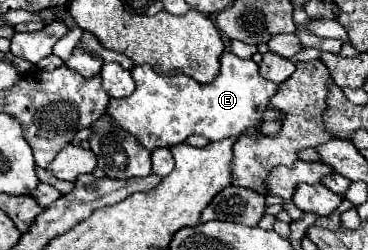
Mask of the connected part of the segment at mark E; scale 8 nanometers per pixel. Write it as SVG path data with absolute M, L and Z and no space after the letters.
M233 52L221 54L221 70L209 84L199 84L185 74L163 76L163 74L157 74L151 66L135 66L131 74L137 84L135 92L127 98L111 98L109 106L107 106L107 114L111 118L115 118L115 122L123 130L127 130L129 134L135 134L135 138L147 150L155 150L161 146L169 148L173 144L181 144L191 134L205 136L211 142L217 142L217 140L223 140L229 136L241 136L247 128L261 122L263 112L269 106L269 98L277 92L277 86L273 86L273 82L259 76L259 66L253 60L237 58Z

